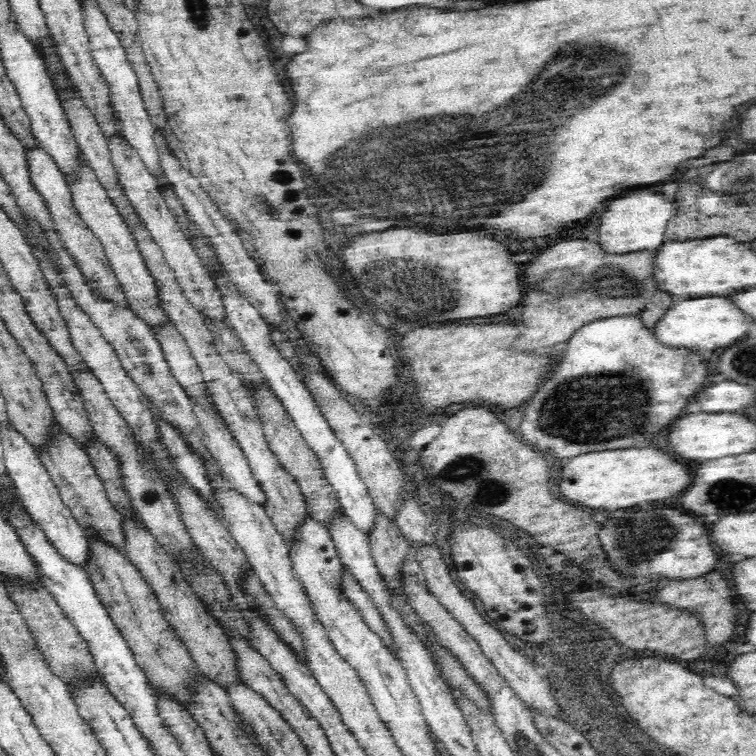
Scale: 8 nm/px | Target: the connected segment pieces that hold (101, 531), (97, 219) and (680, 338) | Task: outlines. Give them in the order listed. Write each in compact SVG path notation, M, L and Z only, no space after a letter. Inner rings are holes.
M52 418L52 429L42 441L35 447L35 453L59 490L62 502L70 509L72 516L82 527L82 531L86 533L86 536L92 537L94 541L112 547L116 553L127 558L126 523L120 513L111 505L104 485L94 472L84 446L80 445L77 438L55 418Z
M76 151L71 156L71 160L74 161L74 170L65 176L75 212L82 217L86 226L94 231L102 243L107 260L116 279L118 279L121 291L128 299L132 313L143 325L147 326L156 339L161 339L165 336L166 328L171 325L170 318L165 308L162 307L156 279L149 271L149 267L146 266L141 247L138 246L137 239L134 238L130 223L121 215L121 211L109 197L105 186L102 186L97 174L81 153Z
M675 297L650 330L652 341L660 342L660 345L690 350L716 350L748 336L754 328L746 326L746 322L747 318L742 318L742 314L731 306L726 297Z

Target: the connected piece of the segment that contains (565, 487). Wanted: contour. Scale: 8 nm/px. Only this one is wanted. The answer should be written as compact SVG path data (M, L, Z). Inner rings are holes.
M654 448L604 450L570 458L558 474L556 492L570 504L592 510L618 510L640 502L654 502L676 496L690 482L686 466L674 462L668 454Z

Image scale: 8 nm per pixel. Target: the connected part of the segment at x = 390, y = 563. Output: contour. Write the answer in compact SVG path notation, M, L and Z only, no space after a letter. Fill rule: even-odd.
M378 514L377 523L369 538L371 555L382 573L390 592L396 592L399 598L410 602L403 579L403 564L411 558L409 541L400 532L398 524Z

